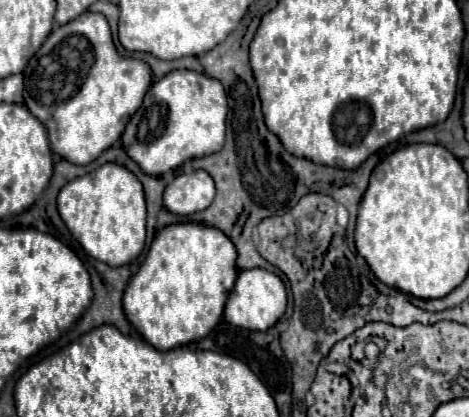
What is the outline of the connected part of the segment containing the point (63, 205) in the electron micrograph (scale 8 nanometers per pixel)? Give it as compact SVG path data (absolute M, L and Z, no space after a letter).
M103 164L67 182L57 196L57 210L73 238L85 252L113 268L135 260L145 246L145 194L141 182L127 168Z

